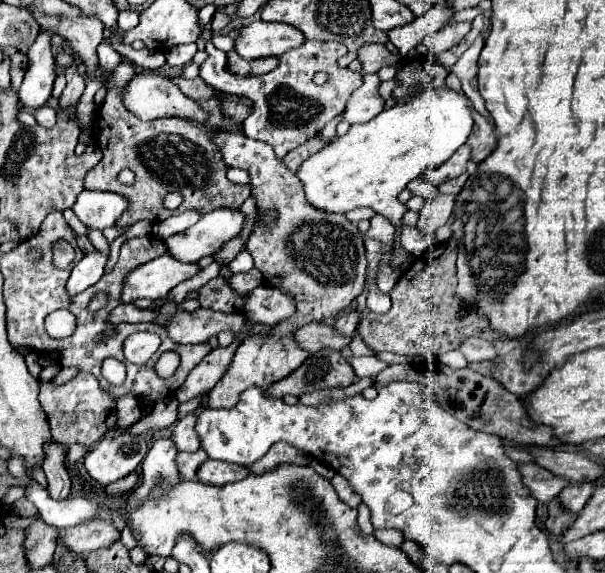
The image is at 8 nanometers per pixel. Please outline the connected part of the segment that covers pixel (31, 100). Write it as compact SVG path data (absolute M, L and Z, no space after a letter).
M40 30L36 42L28 50L28 68L24 74L24 82L20 86L20 102L26 108L42 108L52 96L52 84L56 80L56 64L52 56L52 34L44 34Z

